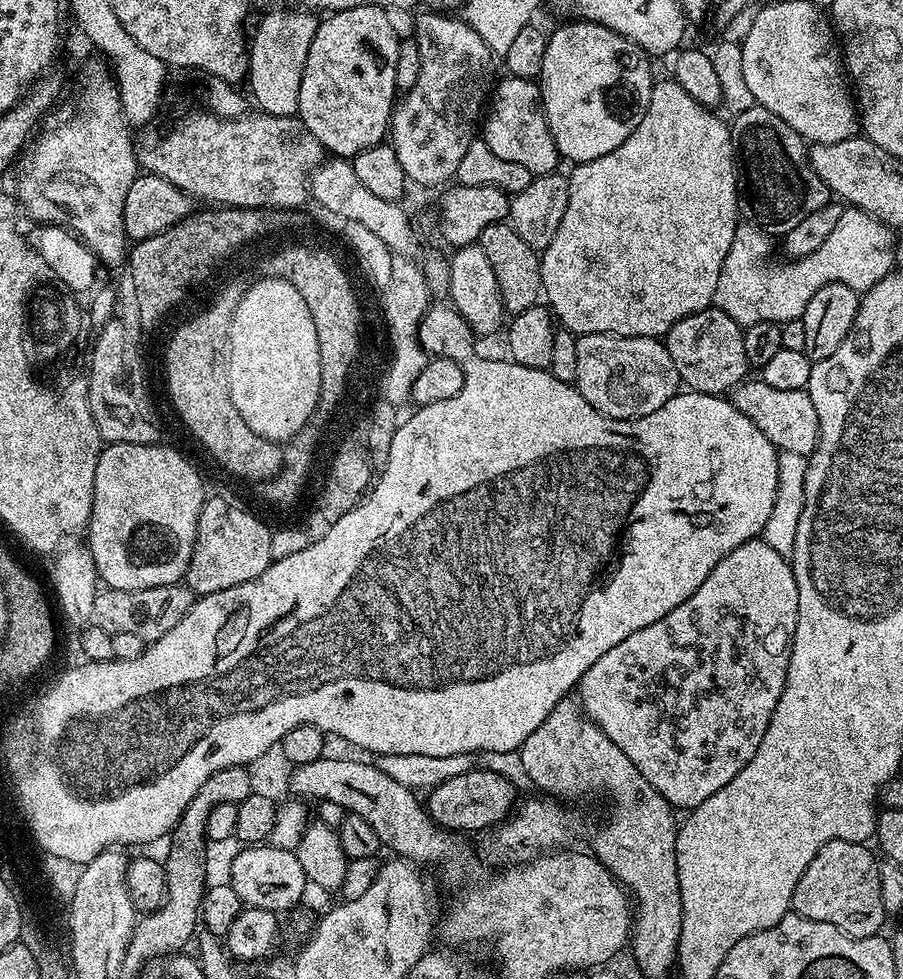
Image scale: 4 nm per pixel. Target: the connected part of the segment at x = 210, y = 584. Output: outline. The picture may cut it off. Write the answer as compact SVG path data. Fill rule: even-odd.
M213 495L205 499L198 518L198 534L194 554L190 558L186 583L197 597L209 596L218 590L230 590L250 578L258 578L272 564L273 529L265 522L246 514L246 507L231 499Z

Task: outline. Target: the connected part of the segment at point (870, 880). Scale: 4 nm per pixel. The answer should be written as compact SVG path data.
M831 840L814 854L810 866L806 866L802 878L798 878L798 886L794 886L791 911L802 918L810 918L814 922L826 922L854 938L866 938L877 935L881 931L886 913L882 906L882 886L880 885L880 864L872 857L867 843L855 844Z

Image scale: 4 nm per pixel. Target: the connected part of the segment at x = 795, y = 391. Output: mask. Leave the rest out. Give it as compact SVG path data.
M745 379L732 389L730 399L734 407L742 410L742 414L746 414L746 418L750 418L750 422L754 422L754 426L758 426L780 452L811 456L820 437L820 427L818 410L814 410L814 402L810 402L807 391L800 386L781 386L767 379L752 379Z

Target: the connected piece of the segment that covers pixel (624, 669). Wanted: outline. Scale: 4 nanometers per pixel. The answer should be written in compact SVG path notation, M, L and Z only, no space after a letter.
M762 538L751 540L738 546L738 550L730 550L730 554L726 554L726 558L722 558L722 562L718 562L718 566L710 570L710 574L706 574L706 582L702 582L702 586L698 586L698 590L694 590L694 594L690 594L690 598L686 598L682 606L674 606L674 610L670 610L666 618L658 618L658 622L650 622L650 626L634 630L630 638L625 638L623 642L618 642L618 646L606 650L606 654L602 654L602 658L598 658L598 662L594 662L594 666L590 666L586 674L582 674L578 685L578 703L584 715L598 725L602 734L606 734L606 738L610 738L610 742L614 742L614 746L618 746L618 750L622 750L622 754L626 754L626 758L634 762L634 766L638 766L638 774L642 774L642 778L646 778L646 782L650 782L650 786L654 786L654 790L658 790L658 794L662 794L662 798L666 798L673 809L697 808L702 802L706 802L706 798L714 798L714 794L718 794L718 790L722 790L722 786L726 786L726 782L734 779L738 770L742 770L742 766L746 766L746 762L754 758L754 750L758 750L762 734L766 734L770 726L774 706L778 706L778 698L786 686L797 622L798 582L794 582L789 557L766 546Z

